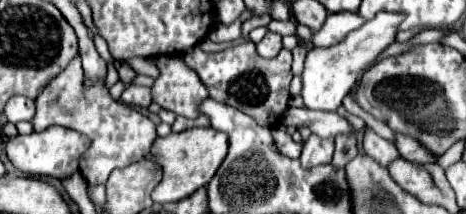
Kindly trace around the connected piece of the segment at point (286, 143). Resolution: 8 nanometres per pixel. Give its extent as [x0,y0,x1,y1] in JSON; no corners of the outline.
[271,125,303,159]

